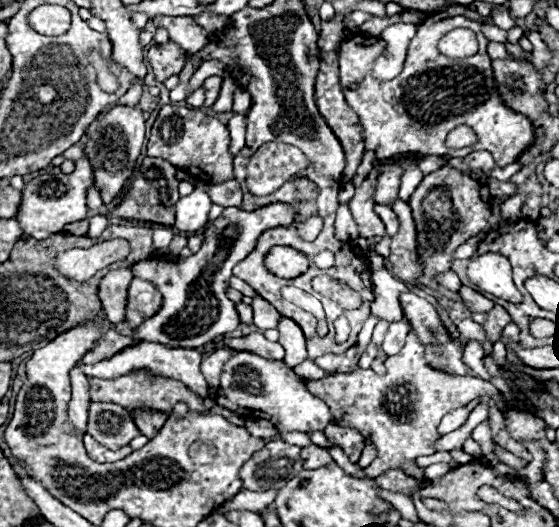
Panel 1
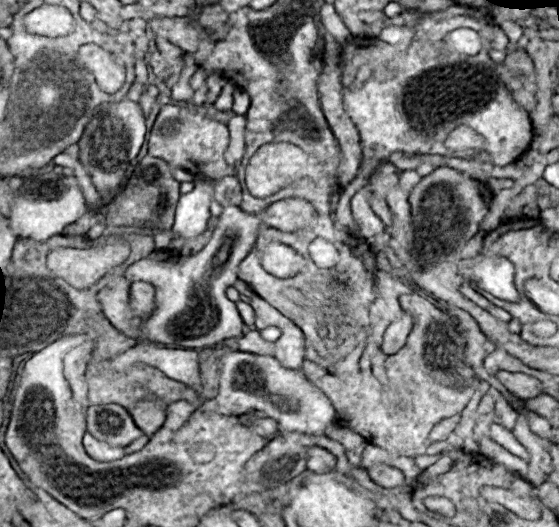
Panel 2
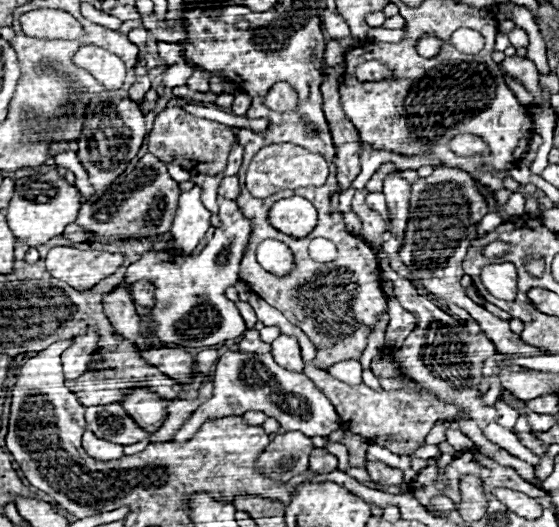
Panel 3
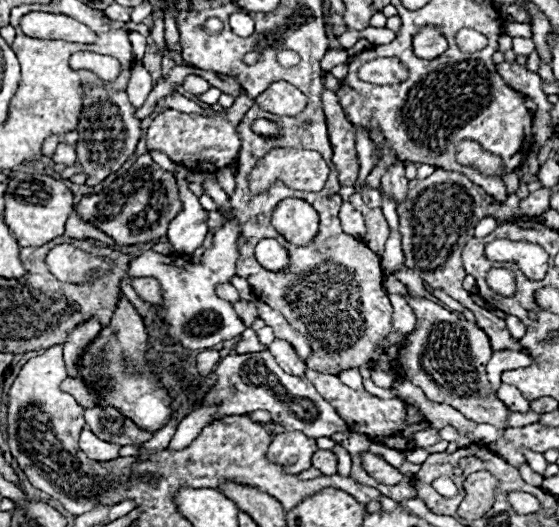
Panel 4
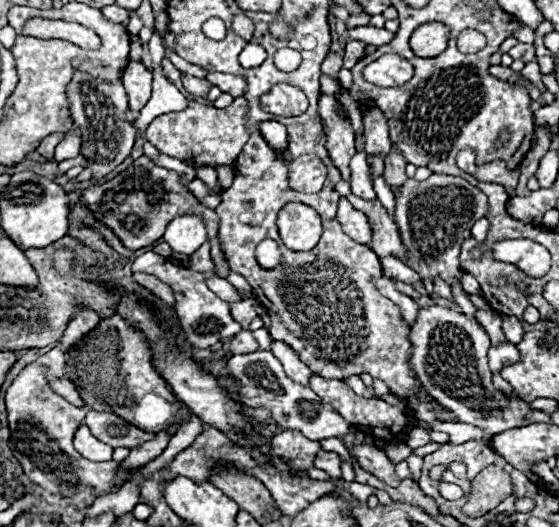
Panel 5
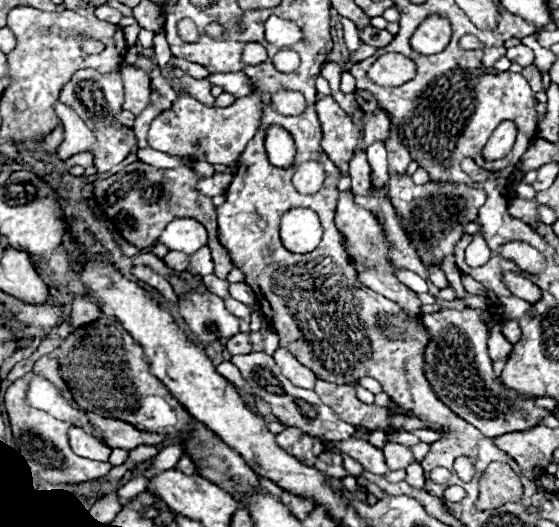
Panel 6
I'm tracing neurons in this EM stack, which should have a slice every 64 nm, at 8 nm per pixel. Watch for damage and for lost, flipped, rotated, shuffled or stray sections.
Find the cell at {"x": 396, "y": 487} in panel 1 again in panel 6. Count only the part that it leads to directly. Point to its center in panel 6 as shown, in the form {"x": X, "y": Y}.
{"x": 372, "y": 458}

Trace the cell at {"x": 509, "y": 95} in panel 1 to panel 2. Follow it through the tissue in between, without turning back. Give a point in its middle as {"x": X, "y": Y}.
{"x": 522, "y": 91}

